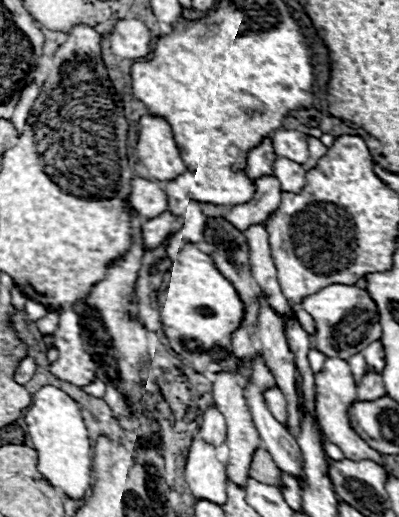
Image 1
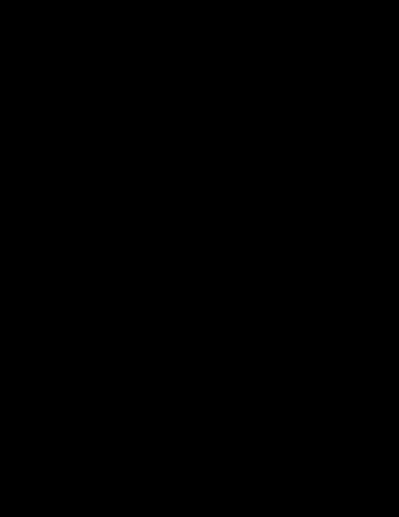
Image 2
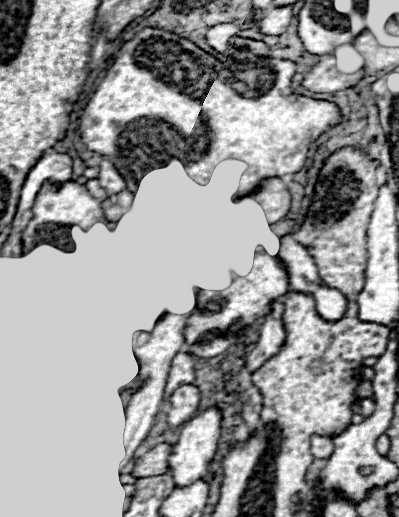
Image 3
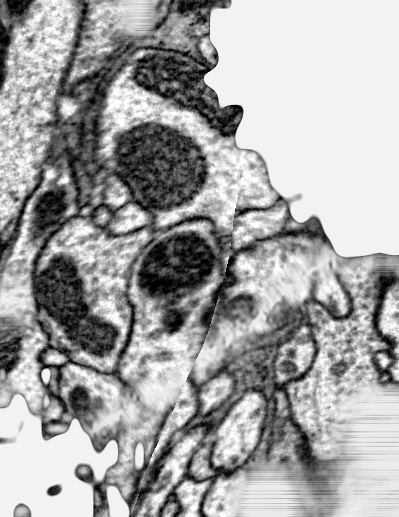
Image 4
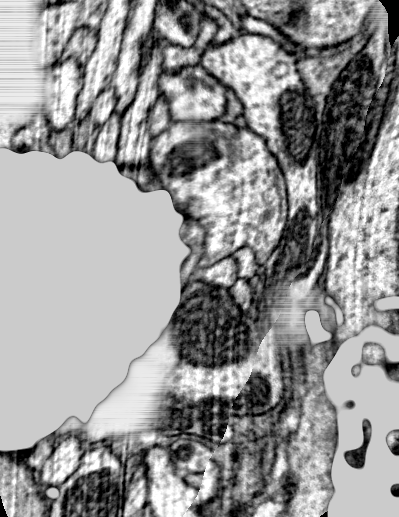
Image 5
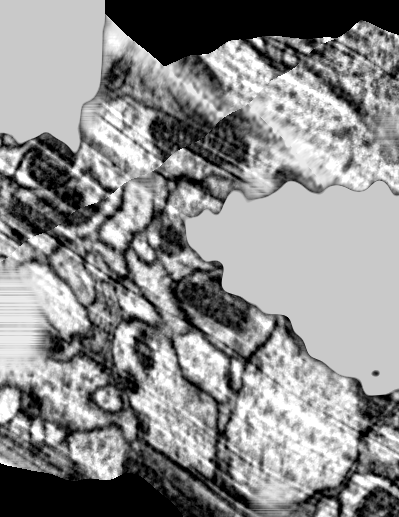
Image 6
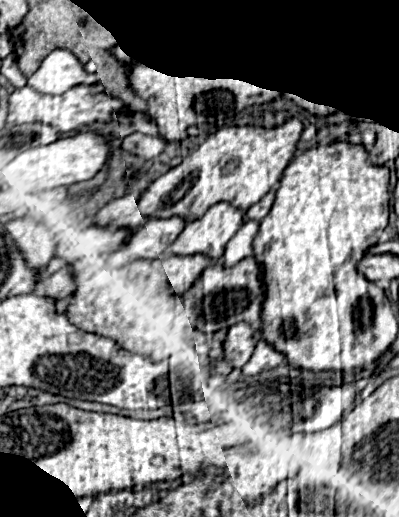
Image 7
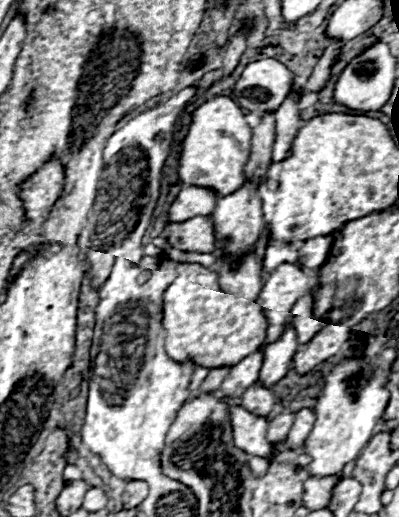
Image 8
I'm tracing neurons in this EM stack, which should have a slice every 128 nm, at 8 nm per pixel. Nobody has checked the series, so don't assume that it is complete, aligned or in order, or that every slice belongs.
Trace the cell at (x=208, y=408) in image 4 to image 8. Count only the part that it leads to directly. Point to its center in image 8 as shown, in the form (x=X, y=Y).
(x=258, y=400)

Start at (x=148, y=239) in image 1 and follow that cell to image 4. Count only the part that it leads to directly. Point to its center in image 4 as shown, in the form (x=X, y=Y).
(x=295, y=358)

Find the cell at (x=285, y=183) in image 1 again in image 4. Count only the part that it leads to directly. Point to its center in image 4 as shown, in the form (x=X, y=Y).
(x=129, y=220)

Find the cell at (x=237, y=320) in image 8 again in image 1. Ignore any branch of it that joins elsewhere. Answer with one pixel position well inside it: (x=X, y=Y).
(x=344, y=226)

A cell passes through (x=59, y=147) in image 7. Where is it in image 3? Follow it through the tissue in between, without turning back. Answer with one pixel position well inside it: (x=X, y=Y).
(x=191, y=456)

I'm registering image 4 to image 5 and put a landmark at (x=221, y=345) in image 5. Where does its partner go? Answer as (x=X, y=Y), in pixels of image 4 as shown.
(x=163, y=148)

